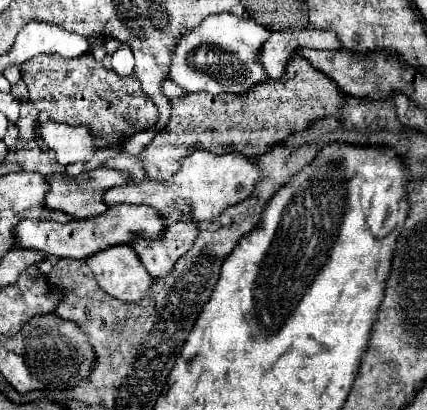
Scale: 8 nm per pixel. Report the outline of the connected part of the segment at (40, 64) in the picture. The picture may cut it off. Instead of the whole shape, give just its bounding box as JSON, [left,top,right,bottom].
[21,52,159,142]

